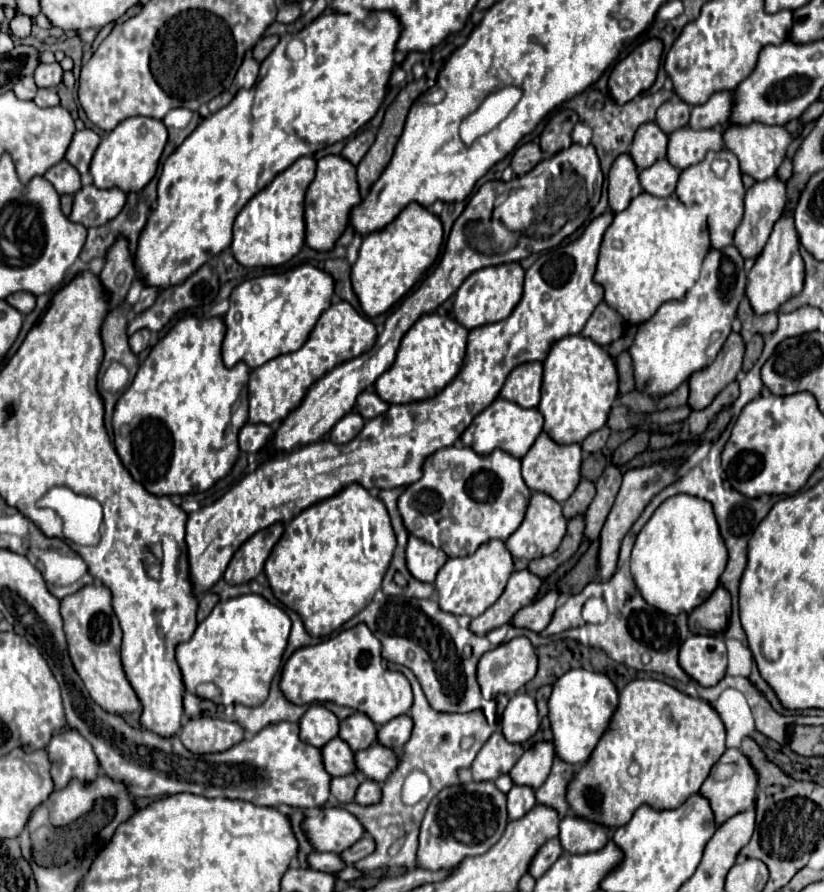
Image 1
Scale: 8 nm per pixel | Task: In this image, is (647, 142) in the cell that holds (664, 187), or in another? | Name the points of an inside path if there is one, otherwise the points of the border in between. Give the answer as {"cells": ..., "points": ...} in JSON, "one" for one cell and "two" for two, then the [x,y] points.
{"cells":"two","points":[[639,172],[645,170],[645,168],[650,168],[657,160],[666,159]]}

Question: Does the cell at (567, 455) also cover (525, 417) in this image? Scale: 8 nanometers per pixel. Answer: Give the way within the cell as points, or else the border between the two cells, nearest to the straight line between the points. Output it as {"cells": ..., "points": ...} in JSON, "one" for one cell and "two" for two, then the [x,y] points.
{"cells":"two","points":[[520,459],[527,454],[535,440],[539,437],[539,434],[543,431]]}

